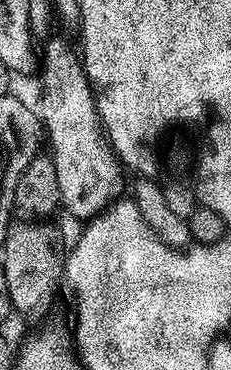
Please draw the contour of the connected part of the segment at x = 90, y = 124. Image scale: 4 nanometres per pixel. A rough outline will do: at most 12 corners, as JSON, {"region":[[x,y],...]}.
{"region":[[41,48],[37,115],[62,207],[86,222],[124,195],[80,53]]}

